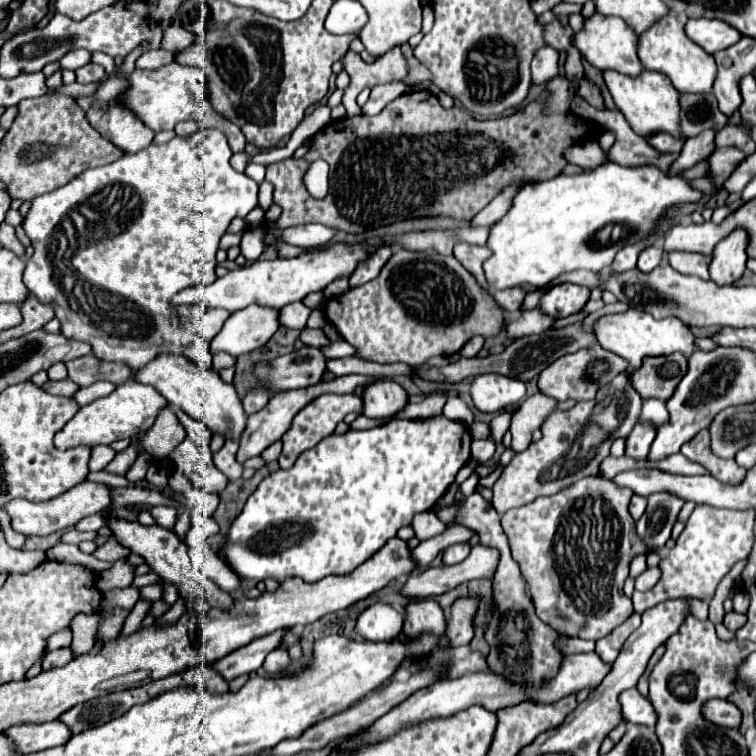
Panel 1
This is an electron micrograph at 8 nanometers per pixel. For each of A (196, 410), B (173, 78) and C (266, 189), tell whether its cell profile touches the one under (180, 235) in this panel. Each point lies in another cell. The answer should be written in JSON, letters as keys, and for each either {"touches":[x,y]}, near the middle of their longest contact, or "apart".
{"A":{"touches":[177,355]},"B":{"touches":[223,133]},"C":{"touches":[258,194]}}

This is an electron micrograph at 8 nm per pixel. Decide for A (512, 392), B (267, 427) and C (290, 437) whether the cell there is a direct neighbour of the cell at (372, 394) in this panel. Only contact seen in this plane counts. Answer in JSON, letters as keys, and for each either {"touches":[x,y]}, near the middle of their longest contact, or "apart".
{"A":"apart","B":{"touches":[371,383]},"C":{"touches":[363,402]}}

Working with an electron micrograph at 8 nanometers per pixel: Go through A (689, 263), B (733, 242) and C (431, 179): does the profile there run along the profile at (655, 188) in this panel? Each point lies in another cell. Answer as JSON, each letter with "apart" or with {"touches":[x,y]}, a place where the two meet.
{"A":"apart","B":"apart","C":{"touches":[541,180]}}

